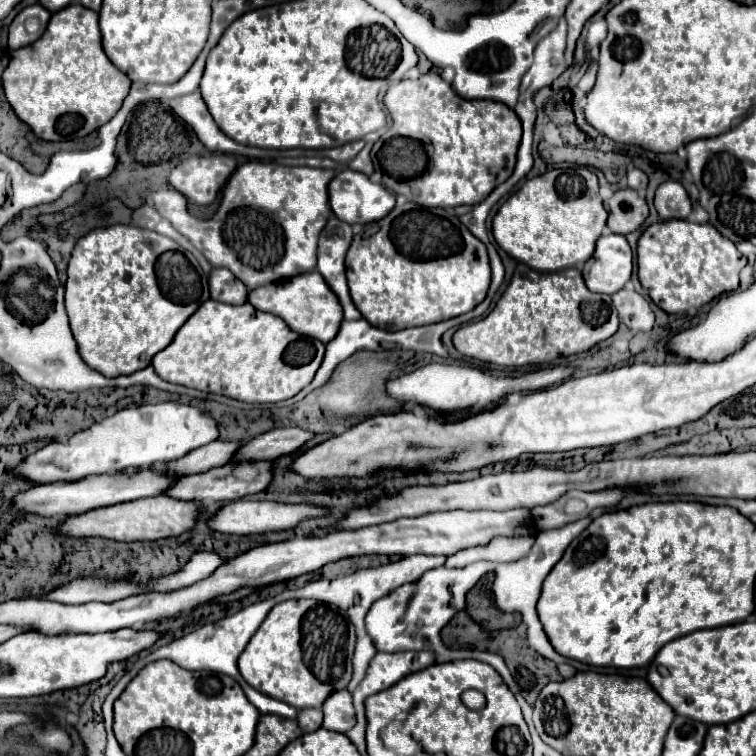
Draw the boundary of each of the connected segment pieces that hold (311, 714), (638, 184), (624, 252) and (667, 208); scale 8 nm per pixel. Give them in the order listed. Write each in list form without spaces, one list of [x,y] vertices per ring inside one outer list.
[[[300,709],[296,721],[304,733],[312,733],[322,727],[322,709]]]
[[[630,169],[628,171],[628,187],[630,189],[636,189],[636,191],[644,193],[646,185],[648,185],[648,177],[646,177],[644,171],[640,171],[640,169]]]
[[[602,235],[594,255],[582,269],[584,281],[592,293],[614,295],[632,275],[632,249],[624,235]]]
[[[666,181],[656,189],[654,199],[656,211],[662,221],[666,219],[688,219],[692,213],[692,203],[688,193],[678,181]]]

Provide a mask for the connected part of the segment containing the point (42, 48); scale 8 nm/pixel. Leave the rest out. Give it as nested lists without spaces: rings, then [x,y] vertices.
[[[72,3],[66,9],[52,15],[46,33],[24,49],[12,51],[10,63],[2,75],[6,99],[12,105],[14,113],[32,127],[34,135],[44,141],[66,141],[66,139],[80,139],[88,133],[100,129],[108,123],[118,109],[122,107],[124,99],[130,93],[130,79],[108,61],[102,49],[102,33],[98,29],[98,13],[86,9],[80,3]]]

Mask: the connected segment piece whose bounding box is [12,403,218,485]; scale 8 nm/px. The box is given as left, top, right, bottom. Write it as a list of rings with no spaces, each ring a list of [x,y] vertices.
[[[180,403],[142,405],[136,409],[118,411],[102,423],[94,423],[90,429],[72,435],[64,443],[50,441],[40,451],[28,455],[20,465],[16,465],[12,473],[40,485],[54,481],[78,481],[86,475],[134,471],[154,463],[174,461],[184,457],[188,451],[214,441],[216,437],[216,423],[196,407]]]

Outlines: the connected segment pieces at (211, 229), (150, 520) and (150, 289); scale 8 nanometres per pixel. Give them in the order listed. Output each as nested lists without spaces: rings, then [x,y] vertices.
[[[262,161],[240,165],[222,191],[222,201],[212,219],[196,219],[186,213],[186,197],[174,189],[152,193],[156,211],[182,233],[212,267],[230,269],[248,289],[270,281],[308,273],[316,267],[318,237],[330,219],[328,183],[334,169],[284,167]]]
[[[158,495],[158,497],[136,499],[136,501],[128,501],[128,503],[120,503],[120,505],[92,509],[92,511],[82,513],[82,515],[66,517],[58,525],[56,531],[60,535],[64,533],[66,537],[80,537],[80,539],[104,537],[104,539],[112,539],[112,541],[124,541],[124,543],[156,541],[156,539],[180,535],[180,533],[192,529],[196,523],[196,511],[198,511],[196,503],[176,501],[176,499],[168,499],[164,495]]]
[[[112,225],[106,229],[94,229],[78,239],[70,263],[66,281],[66,309],[70,327],[78,345],[78,353],[88,367],[104,377],[132,375],[150,365],[152,357],[162,351],[184,325],[184,321],[198,309],[200,303],[178,305],[160,293],[154,263],[164,251],[176,251],[178,245],[154,231],[144,231],[132,225]]]

